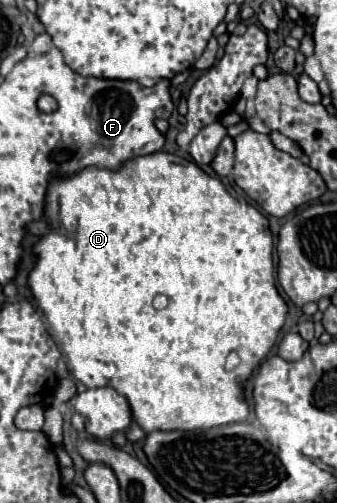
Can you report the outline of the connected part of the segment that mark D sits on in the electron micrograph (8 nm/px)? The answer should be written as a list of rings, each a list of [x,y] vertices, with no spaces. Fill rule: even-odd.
[[[153,152],[125,160],[119,170],[85,168],[73,176],[53,178],[45,194],[45,218],[49,222],[49,230],[39,238],[39,242],[33,244],[37,262],[29,272],[27,284],[37,306],[49,320],[53,336],[63,346],[73,378],[87,388],[99,388],[103,382],[117,388],[129,400],[133,420],[147,434],[155,430],[193,430],[245,422],[249,408],[243,400],[243,386],[273,348],[287,314],[287,304],[279,296],[273,282],[273,238],[269,232],[269,220],[257,208],[247,204],[233,188],[225,188],[219,178],[211,178],[195,162],[183,160],[169,152]],[[233,350],[237,354],[231,354],[231,364],[225,364],[225,358]]]

